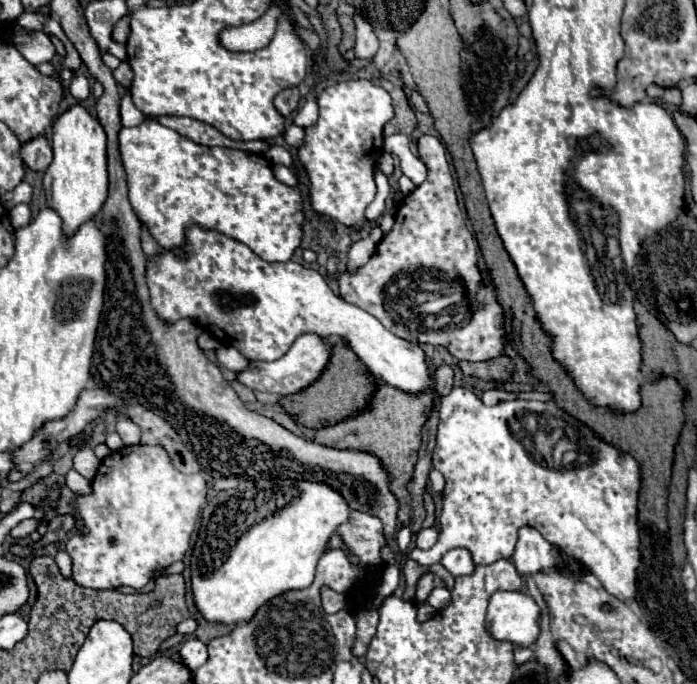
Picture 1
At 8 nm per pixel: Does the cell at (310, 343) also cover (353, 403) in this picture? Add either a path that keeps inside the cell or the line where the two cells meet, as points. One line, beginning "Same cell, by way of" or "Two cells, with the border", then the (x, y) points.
Two cells, with the border (286, 397), (292, 397), (294, 394), (308, 389), (319, 381), (320, 376), (322, 376), (324, 370), (327, 370), (328, 364), (331, 362), (333, 347)

